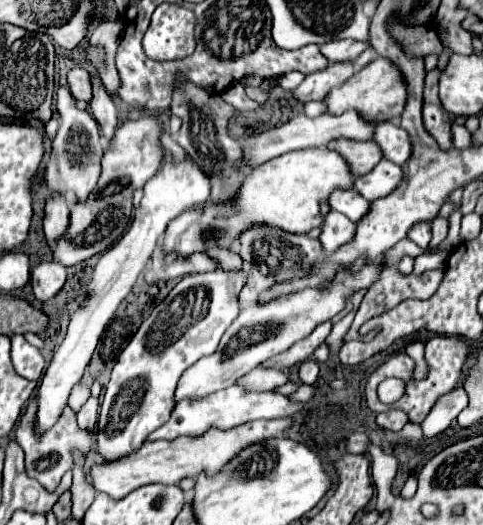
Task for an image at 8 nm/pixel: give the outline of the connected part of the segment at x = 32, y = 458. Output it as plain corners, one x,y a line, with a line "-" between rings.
36,397
30,399
26,411
22,413
18,425
16,425
16,441
22,445
24,453
26,453
26,473
40,481
42,487
46,487
48,491
54,491
62,479
62,475
66,471
70,471
74,467
74,457
72,457
72,451
78,449
82,451
82,455
86,457
90,451
92,451
92,443
94,443
94,431
86,431
86,429
80,429
78,423
76,423
76,413
66,405
66,409
62,411
62,417
58,417
58,421
54,423
52,429
48,429
46,433
38,435
34,431
36,427

